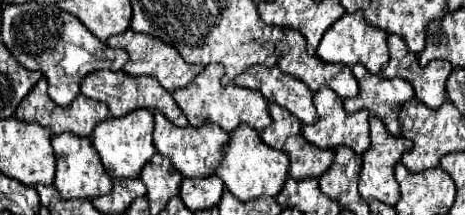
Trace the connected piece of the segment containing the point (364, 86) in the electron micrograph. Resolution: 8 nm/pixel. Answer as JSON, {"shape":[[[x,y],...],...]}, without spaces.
{"shape":[[[369,71],[357,77],[357,83],[359,83],[357,97],[345,99],[343,109],[347,113],[367,109],[369,113],[377,115],[385,123],[391,135],[399,135],[401,133],[399,111],[403,103],[415,95],[413,85],[403,79],[385,79]]]}

